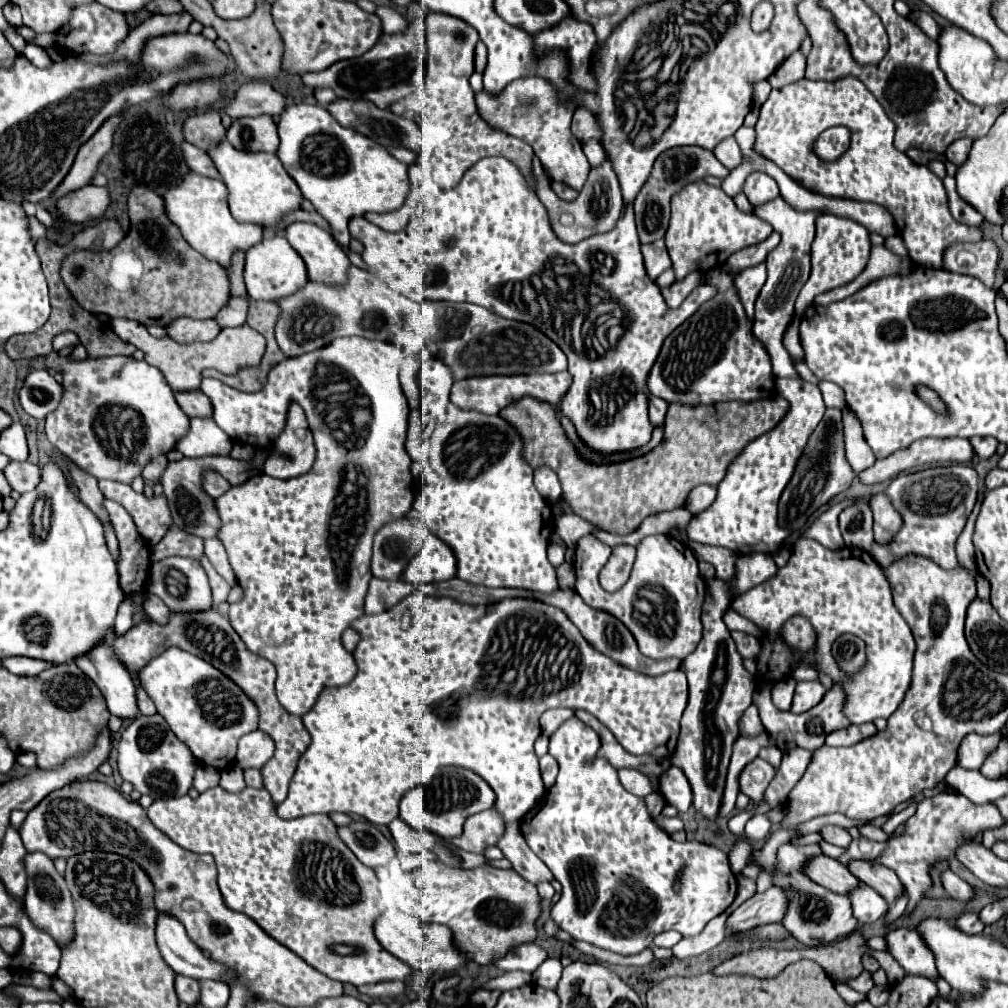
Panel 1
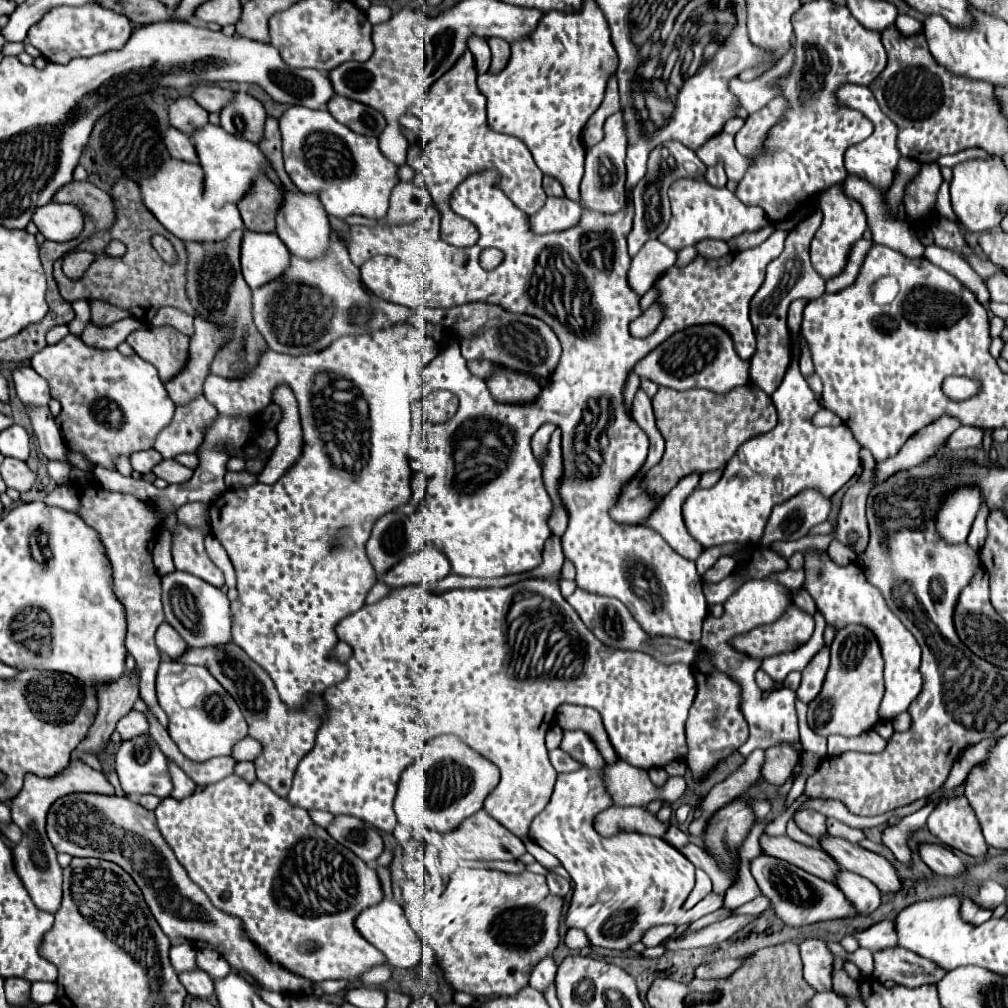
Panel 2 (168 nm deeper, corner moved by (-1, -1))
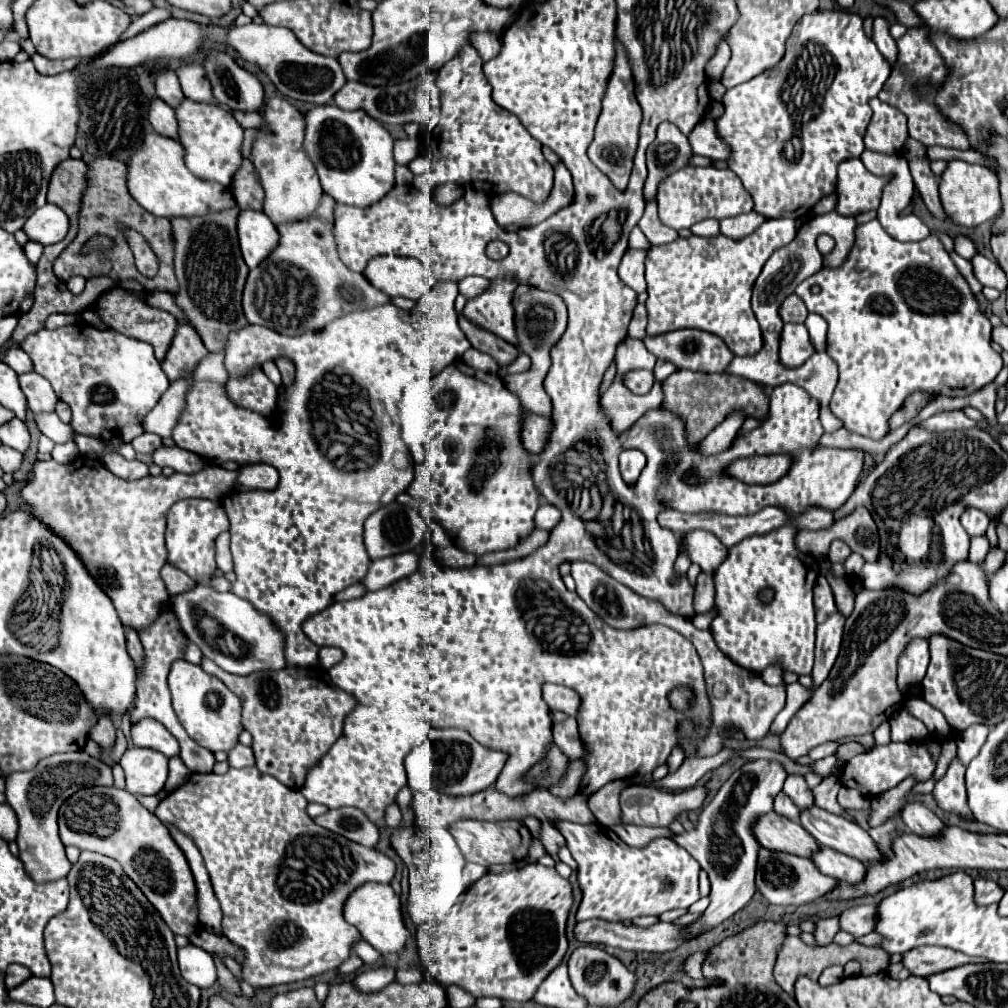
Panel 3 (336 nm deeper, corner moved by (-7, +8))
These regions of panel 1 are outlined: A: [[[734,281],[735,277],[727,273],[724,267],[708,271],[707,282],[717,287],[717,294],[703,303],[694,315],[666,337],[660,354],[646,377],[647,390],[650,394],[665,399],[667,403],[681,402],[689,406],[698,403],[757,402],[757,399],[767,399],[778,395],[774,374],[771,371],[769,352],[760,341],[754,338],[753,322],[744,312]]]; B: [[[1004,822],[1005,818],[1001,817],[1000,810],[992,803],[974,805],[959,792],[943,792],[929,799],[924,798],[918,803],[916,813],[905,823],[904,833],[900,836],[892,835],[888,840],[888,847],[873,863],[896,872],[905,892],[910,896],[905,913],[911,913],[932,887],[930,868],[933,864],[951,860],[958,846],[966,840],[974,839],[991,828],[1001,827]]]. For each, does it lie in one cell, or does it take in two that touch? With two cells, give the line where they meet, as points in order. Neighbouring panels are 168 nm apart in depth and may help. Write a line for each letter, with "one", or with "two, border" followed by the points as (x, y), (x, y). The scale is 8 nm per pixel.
A: one
B: one

